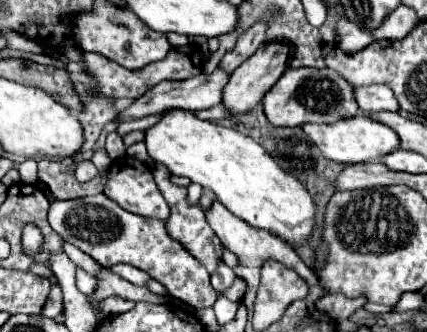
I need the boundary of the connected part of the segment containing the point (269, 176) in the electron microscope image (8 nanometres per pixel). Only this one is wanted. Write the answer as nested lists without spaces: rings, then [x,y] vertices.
[[[185,109],[161,113],[161,119],[144,132],[147,153],[155,163],[165,165],[171,175],[187,177],[211,189],[229,211],[249,221],[249,225],[269,229],[291,245],[301,243],[311,233],[315,215],[313,199],[305,187],[293,175],[285,173],[251,137],[219,123],[203,121]]]

